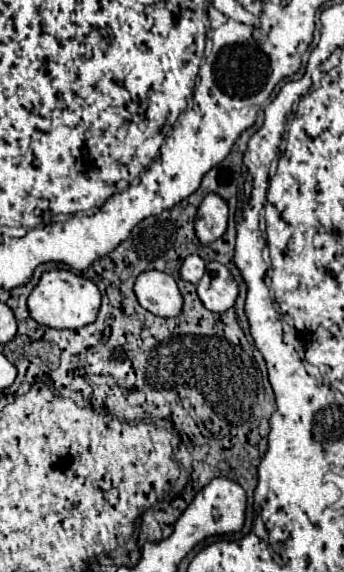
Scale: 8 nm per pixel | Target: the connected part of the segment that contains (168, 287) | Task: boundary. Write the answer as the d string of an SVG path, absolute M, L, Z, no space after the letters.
M145 270L135 278L137 302L155 316L177 316L183 306L177 282L159 270Z

